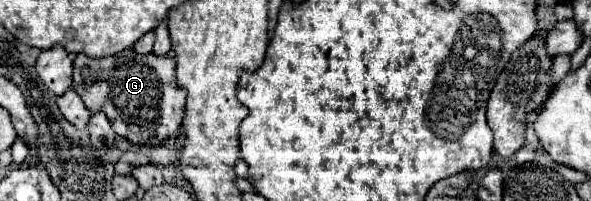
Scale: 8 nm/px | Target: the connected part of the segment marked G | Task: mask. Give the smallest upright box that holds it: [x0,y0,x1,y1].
[73,48,187,146]

